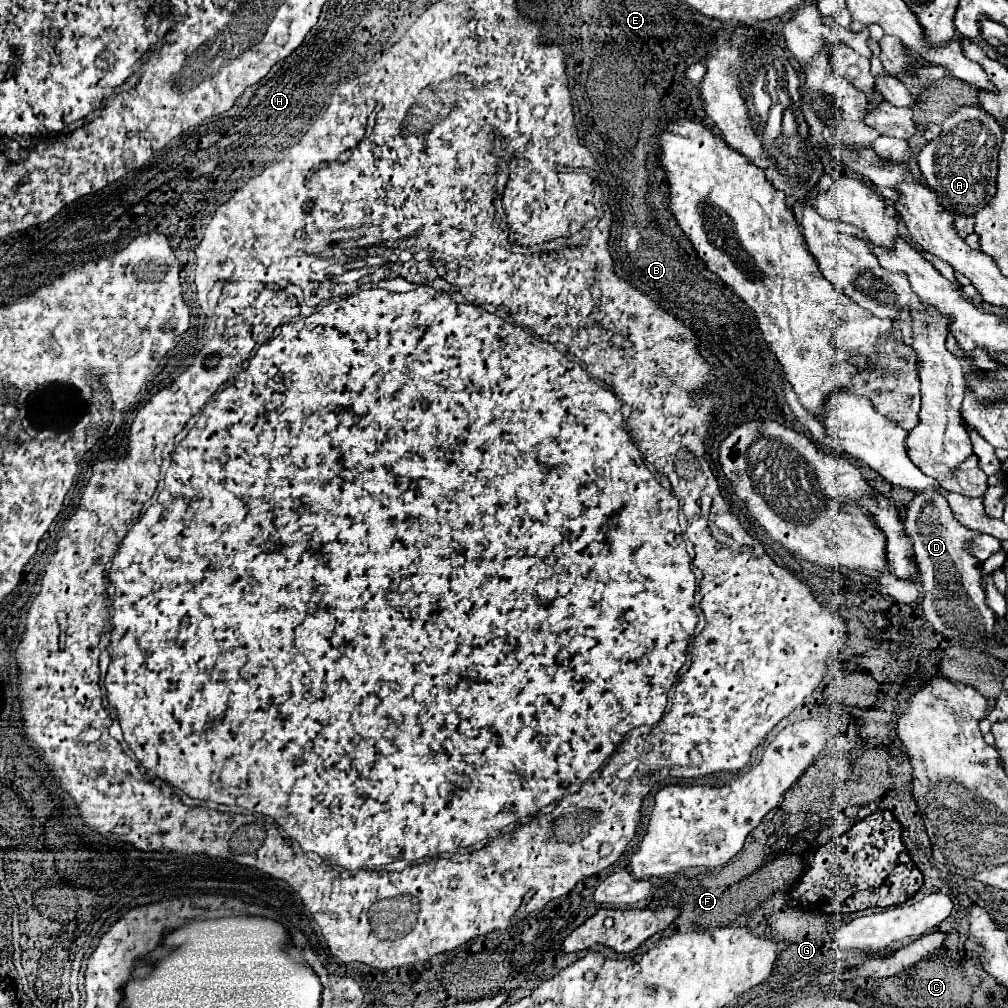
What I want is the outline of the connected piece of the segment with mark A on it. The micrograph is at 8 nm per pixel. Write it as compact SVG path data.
M960 107L942 123L942 133L918 153L918 167L950 213L974 217L996 193L1002 127L980 107Z

